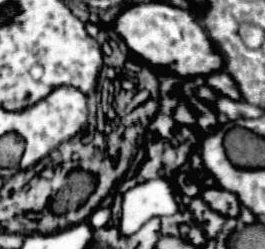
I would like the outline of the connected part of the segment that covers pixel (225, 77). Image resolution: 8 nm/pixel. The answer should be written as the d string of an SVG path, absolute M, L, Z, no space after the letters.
M216 71L212 75L206 75L206 85L210 89L214 89L218 95L224 95L224 97L230 97L234 101L240 99L240 91L236 87L236 83L232 81L232 77L226 73L226 71Z

